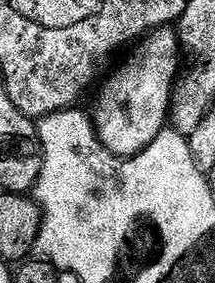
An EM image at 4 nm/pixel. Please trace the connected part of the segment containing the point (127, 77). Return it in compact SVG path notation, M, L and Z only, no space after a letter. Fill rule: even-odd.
M173 28L154 30L141 38L134 51L118 70L115 68L101 82L97 90L98 102L92 108L92 120L98 137L108 147L108 151L118 157L136 156L153 143L162 129L167 128L170 97L174 94L174 82L178 80L180 72L182 47L178 44L178 34Z

